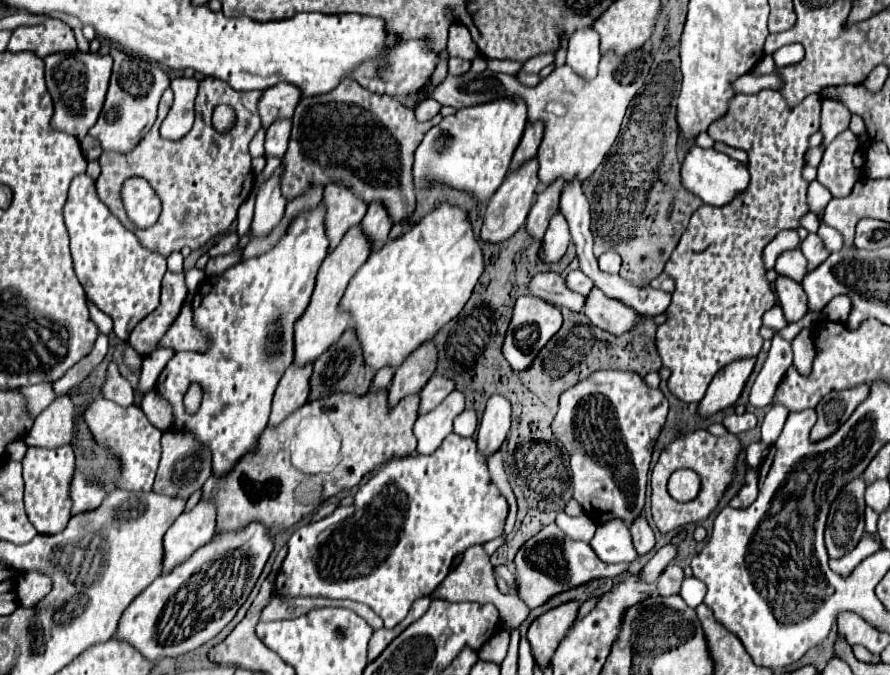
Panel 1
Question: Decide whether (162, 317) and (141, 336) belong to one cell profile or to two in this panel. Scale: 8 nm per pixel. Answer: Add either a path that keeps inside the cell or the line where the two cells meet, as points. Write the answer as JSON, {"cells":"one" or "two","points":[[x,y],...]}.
{"cells":"one","points":[[156,333]]}

